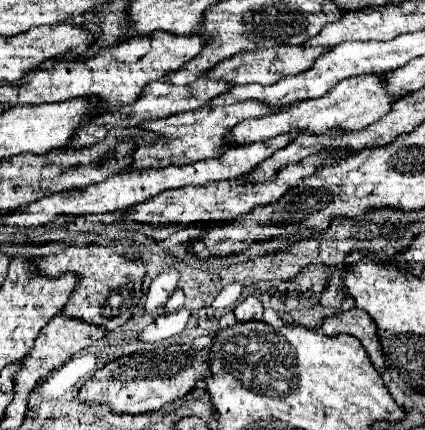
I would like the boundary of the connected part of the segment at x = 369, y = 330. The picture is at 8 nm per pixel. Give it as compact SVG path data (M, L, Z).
M349 308L345 312L333 314L333 316L323 320L321 332L329 334L329 336L333 336L337 332L345 332L345 334L351 334L351 336L359 338L359 342L363 344L365 352L369 354L373 366L379 372L385 370L383 352L379 348L379 340L377 340L377 328L375 328L373 320L367 316L367 312L361 312L359 308Z

